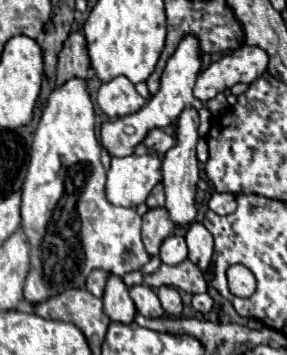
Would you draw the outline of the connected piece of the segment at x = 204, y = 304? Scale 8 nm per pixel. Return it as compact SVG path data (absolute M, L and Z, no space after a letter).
M198 293L198 295L192 297L194 311L200 311L200 313L208 315L212 311L212 305L214 305L214 301L212 301L212 297L208 293Z

